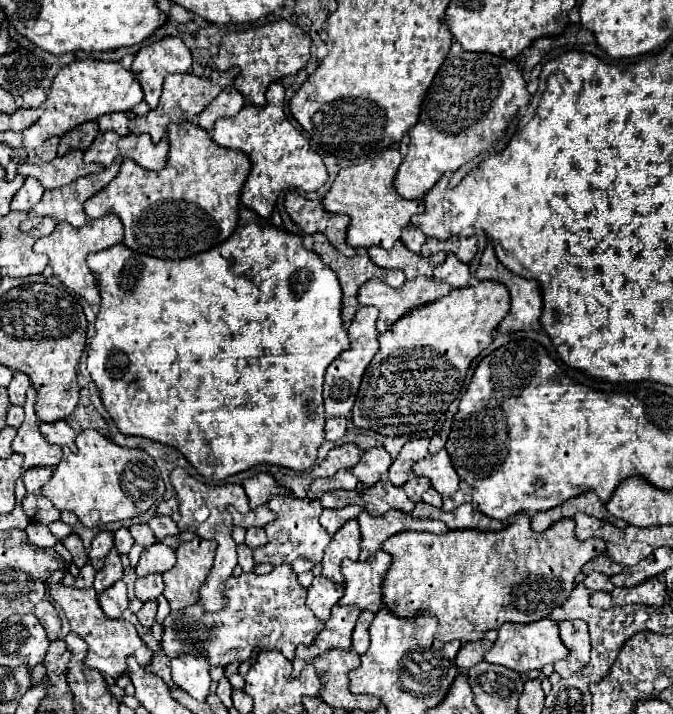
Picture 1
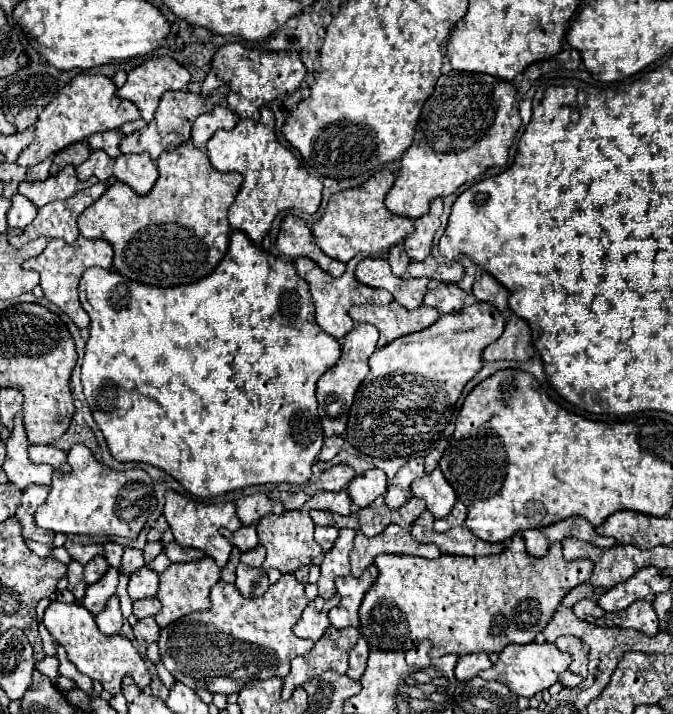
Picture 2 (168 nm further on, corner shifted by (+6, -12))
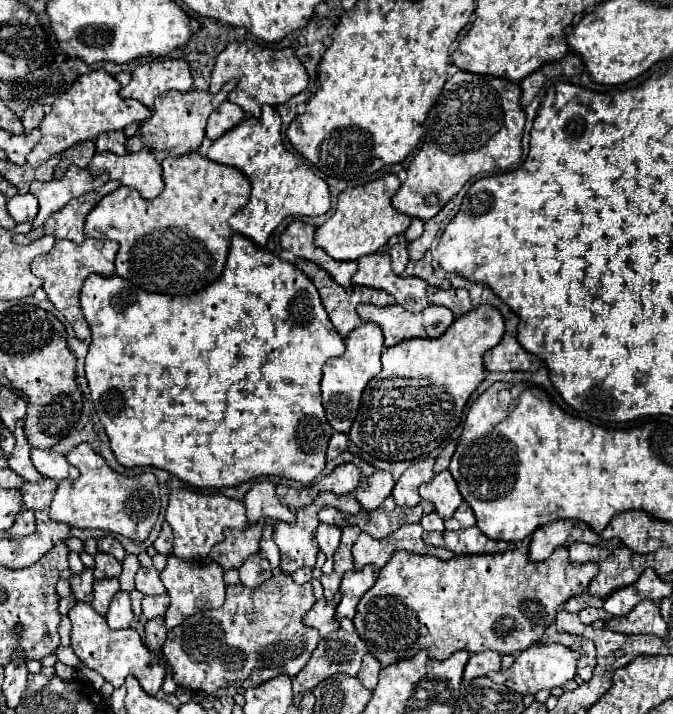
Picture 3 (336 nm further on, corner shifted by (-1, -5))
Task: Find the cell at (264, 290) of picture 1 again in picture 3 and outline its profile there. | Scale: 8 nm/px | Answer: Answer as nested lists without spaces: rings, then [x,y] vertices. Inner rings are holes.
[[[234,233],[222,277],[218,277],[214,285],[208,285],[202,291],[192,293],[190,297],[146,293],[146,291],[140,291],[136,285],[130,285],[130,281],[124,281],[118,275],[102,277],[100,273],[98,275],[92,273],[84,281],[84,287],[80,291],[80,303],[92,331],[92,343],[86,355],[86,379],[88,379],[90,395],[94,401],[94,409],[106,429],[110,447],[116,459],[120,461],[120,465],[160,467],[200,489],[234,487],[262,475],[278,475],[278,477],[294,479],[302,485],[310,485],[322,473],[326,463],[326,447],[334,429],[330,427],[324,415],[322,397],[320,397],[320,379],[322,379],[322,367],[326,359],[338,357],[344,353],[344,339],[332,327],[314,283],[292,263],[278,259],[266,249],[258,249],[258,245]]]

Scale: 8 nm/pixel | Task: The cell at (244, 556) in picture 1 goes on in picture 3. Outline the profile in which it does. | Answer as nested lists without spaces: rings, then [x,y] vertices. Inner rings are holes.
[[[250,555],[244,561],[244,565],[240,567],[240,583],[246,585],[248,589],[256,589],[258,585],[268,581],[270,577],[272,577],[270,563],[258,555]]]

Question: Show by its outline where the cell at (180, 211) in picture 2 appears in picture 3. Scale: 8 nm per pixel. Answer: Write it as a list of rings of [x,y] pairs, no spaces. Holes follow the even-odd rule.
[[[188,153],[182,157],[166,157],[162,161],[164,169],[164,191],[156,199],[144,199],[136,189],[120,185],[110,195],[88,213],[84,223],[86,237],[94,239],[114,239],[120,243],[116,273],[144,291],[166,293],[166,295],[190,295],[222,275],[226,255],[230,249],[232,229],[228,219],[242,209],[250,199],[248,177],[228,165],[214,163],[200,153]]]

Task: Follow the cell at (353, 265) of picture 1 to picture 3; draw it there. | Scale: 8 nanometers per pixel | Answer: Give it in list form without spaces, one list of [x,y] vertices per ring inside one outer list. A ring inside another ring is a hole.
[[[300,259],[298,269],[302,273],[308,275],[310,281],[314,281],[320,297],[322,297],[322,305],[334,325],[334,329],[346,337],[352,329],[356,329],[361,325],[361,318],[356,313],[356,305],[360,303],[374,303],[374,305],[392,305],[396,303],[394,297],[390,297],[388,293],[382,293],[380,289],[370,289],[370,287],[360,287],[360,285],[352,285],[350,289],[342,289],[342,285],[338,285],[326,271],[322,271],[318,265],[314,265],[312,261]]]

